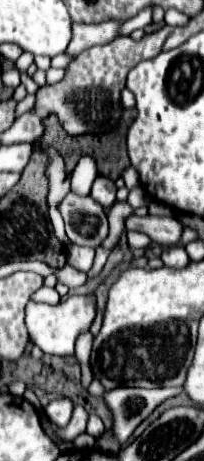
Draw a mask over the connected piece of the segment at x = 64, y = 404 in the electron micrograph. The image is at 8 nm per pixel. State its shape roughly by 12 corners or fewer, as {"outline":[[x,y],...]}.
{"outline":[[55,399],[45,407],[49,419],[59,427],[69,423],[73,403]]}

